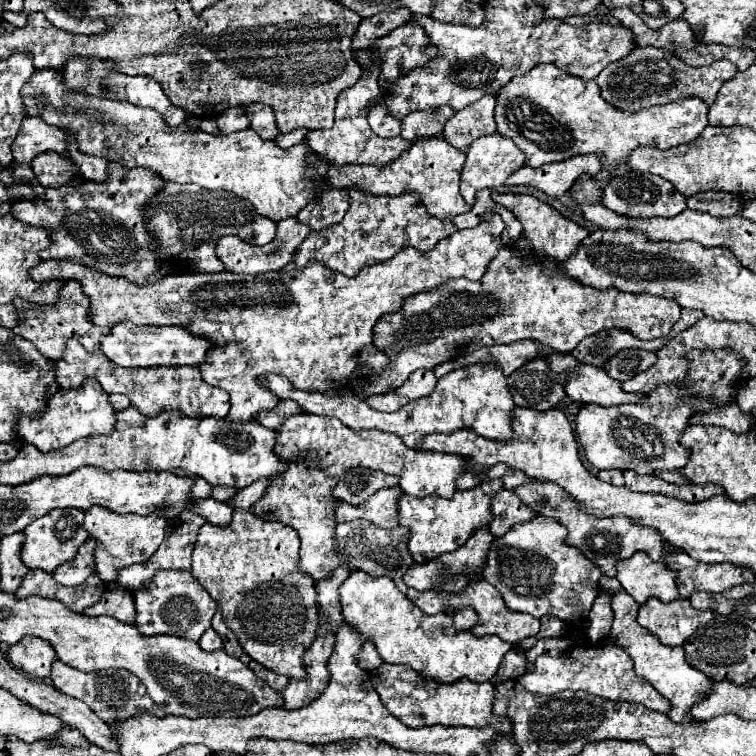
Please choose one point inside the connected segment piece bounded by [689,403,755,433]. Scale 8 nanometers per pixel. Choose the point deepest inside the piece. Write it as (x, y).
(731, 417)

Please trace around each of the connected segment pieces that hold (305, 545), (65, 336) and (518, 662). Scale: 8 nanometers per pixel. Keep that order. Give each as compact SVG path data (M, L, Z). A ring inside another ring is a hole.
M295 415L289 417L279 429L275 451L281 459L289 461L285 473L269 479L265 495L253 505L253 513L267 521L279 521L293 527L299 533L299 567L311 579L327 579L333 569L339 567L337 553L333 549L335 519L333 511L338 499L331 495L333 483L351 467L369 467L389 475L397 475L401 489L413 497L451 497L459 491L457 475L465 471L465 459L461 455L445 455L433 451L413 451L397 435L385 431L353 431L335 417L319 415Z
M73 279L65 281L59 299L53 305L37 305L19 297L13 299L13 305L17 307L19 313L19 325L13 329L13 333L31 341L51 361L61 359L65 343L69 339L77 339L89 353L97 351L97 343L101 343L101 339L109 335L111 329L111 327L97 327L93 321L89 321L89 297L81 291L81 283L73 283Z
M511 649L505 659L501 661L501 667L497 671L497 675L501 677L509 677L509 679L517 679L525 673L525 655L519 655L515 649Z

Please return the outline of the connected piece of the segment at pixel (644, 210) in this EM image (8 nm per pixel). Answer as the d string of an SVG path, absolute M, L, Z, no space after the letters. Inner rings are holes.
M625 171L621 175L615 175L609 179L605 191L603 191L603 203L611 211L619 215L629 217L675 217L681 211L687 209L685 195L681 195L667 179L661 179L653 173L641 173L641 171Z

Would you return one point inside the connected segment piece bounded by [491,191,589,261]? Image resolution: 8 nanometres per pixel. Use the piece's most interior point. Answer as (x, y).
(550, 234)

